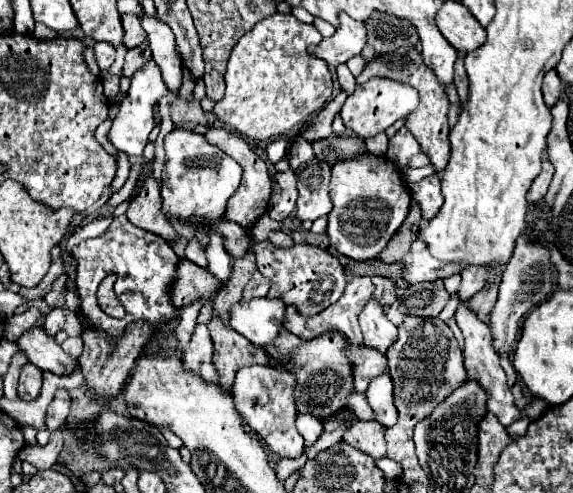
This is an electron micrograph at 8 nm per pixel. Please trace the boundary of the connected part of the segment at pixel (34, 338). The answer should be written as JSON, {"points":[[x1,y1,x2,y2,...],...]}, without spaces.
{"points":[[30,328,28,332,24,332,18,340,18,346,28,354,28,360,42,372,70,376,80,368,78,360,64,354,60,344,56,344,56,340,50,338,44,328]]}

